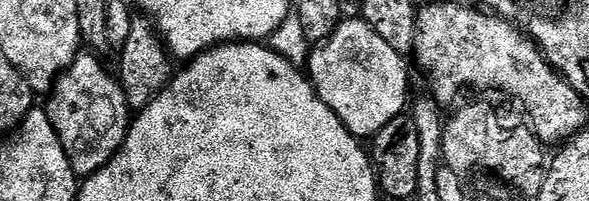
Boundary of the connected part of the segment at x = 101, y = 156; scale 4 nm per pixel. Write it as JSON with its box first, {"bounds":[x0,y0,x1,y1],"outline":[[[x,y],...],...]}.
{"bounds":[47,51,131,178],"outline":[[[92,51],[78,52],[77,58],[65,68],[65,72],[53,82],[53,88],[48,94],[47,112],[59,139],[63,143],[63,151],[67,151],[67,159],[77,172],[78,178],[90,177],[99,172],[119,151],[119,147],[129,134],[131,110],[127,103],[127,95],[123,91],[120,80],[105,70],[100,56]]]}

